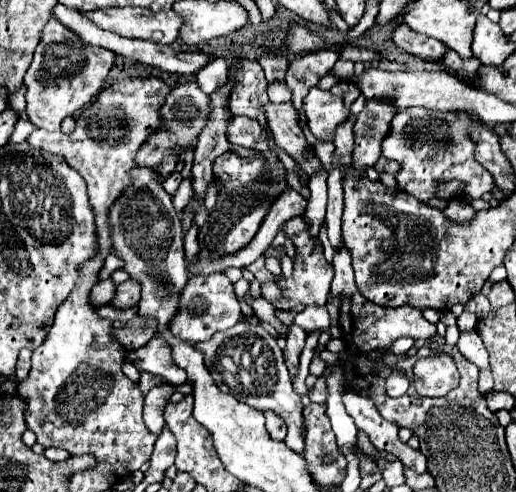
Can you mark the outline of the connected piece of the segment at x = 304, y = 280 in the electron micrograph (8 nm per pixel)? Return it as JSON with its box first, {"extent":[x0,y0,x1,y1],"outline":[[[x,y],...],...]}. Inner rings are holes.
{"extent":[273,217,333,309],"outline":[[[291,217],[289,221],[283,223],[283,233],[287,239],[293,241],[295,245],[295,261],[293,261],[293,275],[291,277],[275,277],[277,287],[281,289],[281,299],[277,299],[273,305],[275,309],[285,309],[285,301],[293,301],[297,305],[325,305],[327,295],[329,295],[329,283],[333,279],[333,265],[325,259],[323,247],[319,241],[313,241],[309,237],[309,223],[305,217]]]}

